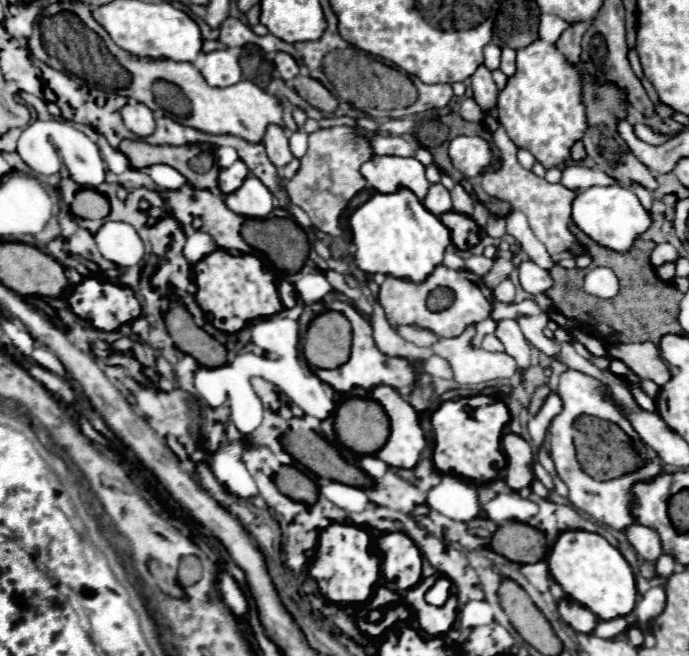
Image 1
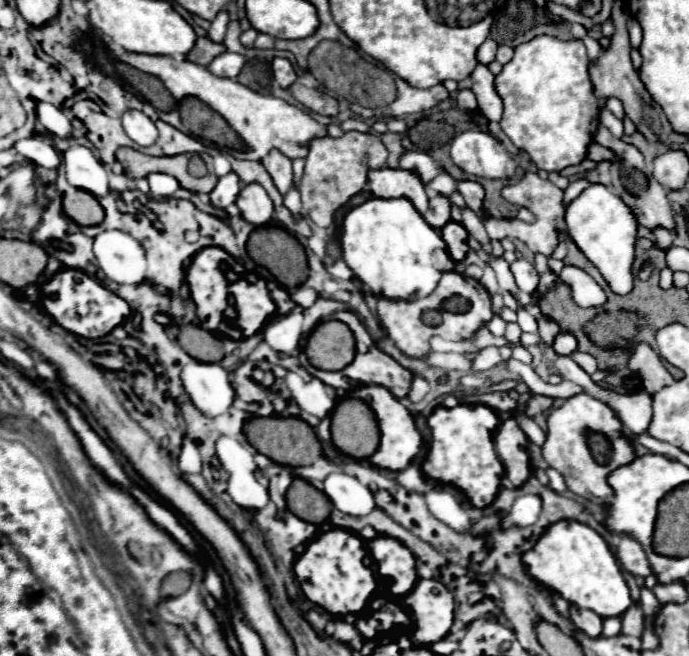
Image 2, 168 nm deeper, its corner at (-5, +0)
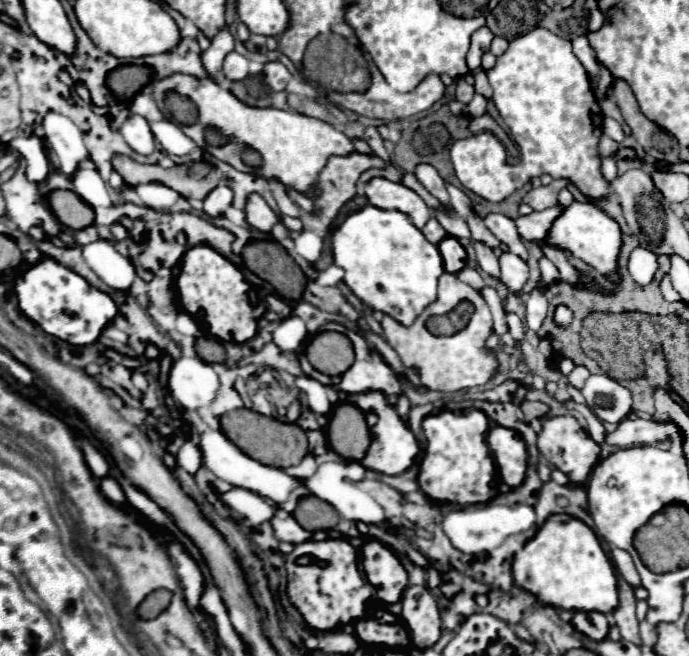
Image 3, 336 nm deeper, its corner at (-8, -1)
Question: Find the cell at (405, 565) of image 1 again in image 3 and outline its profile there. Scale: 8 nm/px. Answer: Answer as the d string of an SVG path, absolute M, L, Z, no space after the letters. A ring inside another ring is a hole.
M370 539L360 549L362 571L366 581L374 587L374 593L384 603L398 603L408 587L408 575L400 559L388 545Z

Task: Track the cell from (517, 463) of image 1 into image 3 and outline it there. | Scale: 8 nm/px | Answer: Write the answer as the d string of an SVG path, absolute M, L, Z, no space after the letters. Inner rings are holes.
M492 425L486 435L486 445L494 457L500 479L508 487L518 487L524 481L528 453L522 437L506 427Z

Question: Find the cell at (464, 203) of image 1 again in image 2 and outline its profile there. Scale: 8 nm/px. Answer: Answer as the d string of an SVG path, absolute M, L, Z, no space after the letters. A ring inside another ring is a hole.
M461 208L461 216L463 216L463 226L465 226L465 230L483 244L485 252L491 252L491 240L489 240L487 232L485 232L485 226L483 226L481 216L477 216L471 208Z

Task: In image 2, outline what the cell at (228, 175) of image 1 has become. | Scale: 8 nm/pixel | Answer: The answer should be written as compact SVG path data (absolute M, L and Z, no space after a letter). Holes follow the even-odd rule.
M229 172L225 176L219 178L217 186L211 192L211 204L217 208L227 208L229 204L233 204L237 200L237 194L241 190L241 182L239 176L235 172Z

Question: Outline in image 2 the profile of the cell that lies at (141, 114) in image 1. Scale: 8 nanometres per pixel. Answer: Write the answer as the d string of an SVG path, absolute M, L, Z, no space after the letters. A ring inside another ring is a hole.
M127 110L123 114L123 128L125 128L127 136L133 142L137 142L139 146L151 146L159 136L155 122L139 110Z

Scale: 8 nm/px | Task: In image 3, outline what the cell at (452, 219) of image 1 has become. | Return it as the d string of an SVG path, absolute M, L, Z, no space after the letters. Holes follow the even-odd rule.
M446 237L438 243L438 251L444 261L444 269L448 273L458 273L466 267L466 251L454 237Z

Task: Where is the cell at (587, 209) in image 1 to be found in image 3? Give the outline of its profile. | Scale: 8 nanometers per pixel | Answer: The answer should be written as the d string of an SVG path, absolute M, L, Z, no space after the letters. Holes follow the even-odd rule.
M574 201L570 207L566 207L562 211L562 215L552 223L552 227L546 233L544 241L548 245L552 245L552 247L558 247L560 251L568 251L574 257L586 261L600 275L604 275L608 281L612 281L616 285L620 283L616 261L618 261L618 253L620 253L620 247L622 247L622 233L620 233L618 223L612 221L594 203L590 203L590 201L586 201L586 203Z

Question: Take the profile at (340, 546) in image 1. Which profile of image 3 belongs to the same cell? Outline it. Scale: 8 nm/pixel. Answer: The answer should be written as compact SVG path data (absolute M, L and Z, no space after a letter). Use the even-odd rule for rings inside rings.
M346 539L304 541L296 545L284 561L288 573L288 601L300 611L308 627L316 631L334 631L364 613L366 603L372 597L372 589L364 581L360 569L356 569L358 553Z

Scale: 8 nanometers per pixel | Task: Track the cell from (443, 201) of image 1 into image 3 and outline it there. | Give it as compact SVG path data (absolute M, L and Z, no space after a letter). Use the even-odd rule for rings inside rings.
M430 219L430 221L422 227L422 233L424 233L424 237L426 237L430 243L434 243L434 245L438 245L438 243L446 237L446 231L442 229L442 225L440 225L436 219Z

